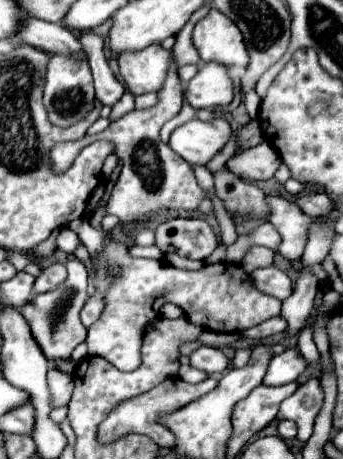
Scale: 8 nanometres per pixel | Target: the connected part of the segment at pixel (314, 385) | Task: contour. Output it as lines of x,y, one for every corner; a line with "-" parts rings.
311,378
299,390
281,402
277,420
291,420
297,424
297,438
307,442
313,432
313,420
323,404
323,390
319,378

